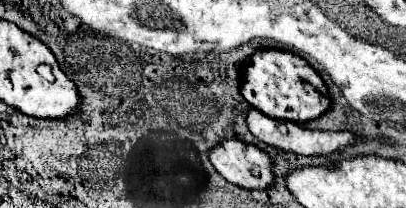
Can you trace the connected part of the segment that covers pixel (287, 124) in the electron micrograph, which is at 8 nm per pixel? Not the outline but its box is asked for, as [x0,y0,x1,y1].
[246,109,356,155]

